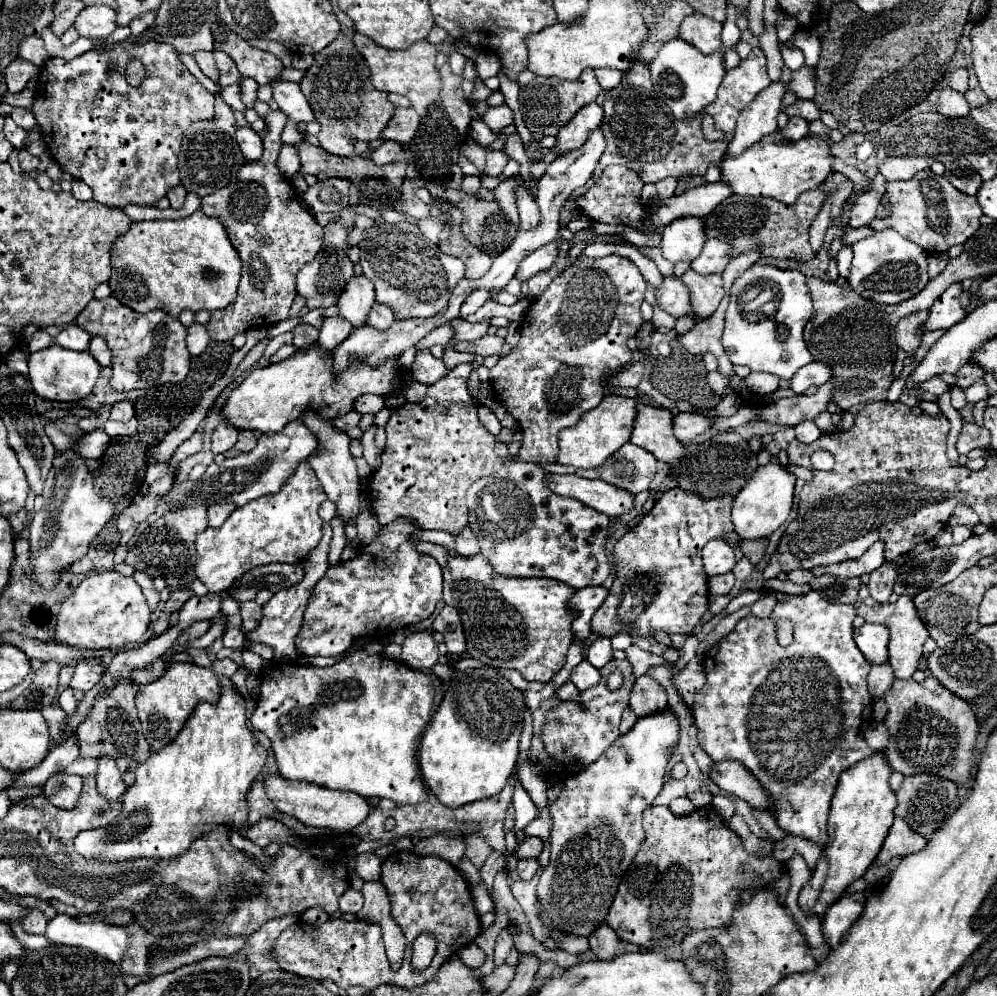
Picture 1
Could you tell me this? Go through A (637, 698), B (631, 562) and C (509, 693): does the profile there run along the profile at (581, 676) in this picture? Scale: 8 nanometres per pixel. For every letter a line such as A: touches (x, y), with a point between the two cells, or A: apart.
A: apart
B: apart
C: apart

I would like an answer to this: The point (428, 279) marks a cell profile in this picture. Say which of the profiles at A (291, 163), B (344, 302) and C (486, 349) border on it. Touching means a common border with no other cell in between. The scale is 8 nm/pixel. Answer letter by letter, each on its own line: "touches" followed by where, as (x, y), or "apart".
A: apart
B: touches (372, 284)
C: apart

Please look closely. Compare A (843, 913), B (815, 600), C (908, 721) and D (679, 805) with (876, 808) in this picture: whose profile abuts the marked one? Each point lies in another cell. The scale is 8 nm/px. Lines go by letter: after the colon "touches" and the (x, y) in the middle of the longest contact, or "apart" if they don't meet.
A: touches (829, 906)
B: touches (833, 795)
C: touches (887, 762)
D: apart

